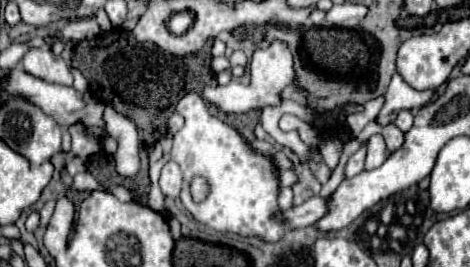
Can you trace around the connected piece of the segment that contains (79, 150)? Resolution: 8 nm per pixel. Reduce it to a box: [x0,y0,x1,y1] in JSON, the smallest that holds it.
[68,122,100,158]

